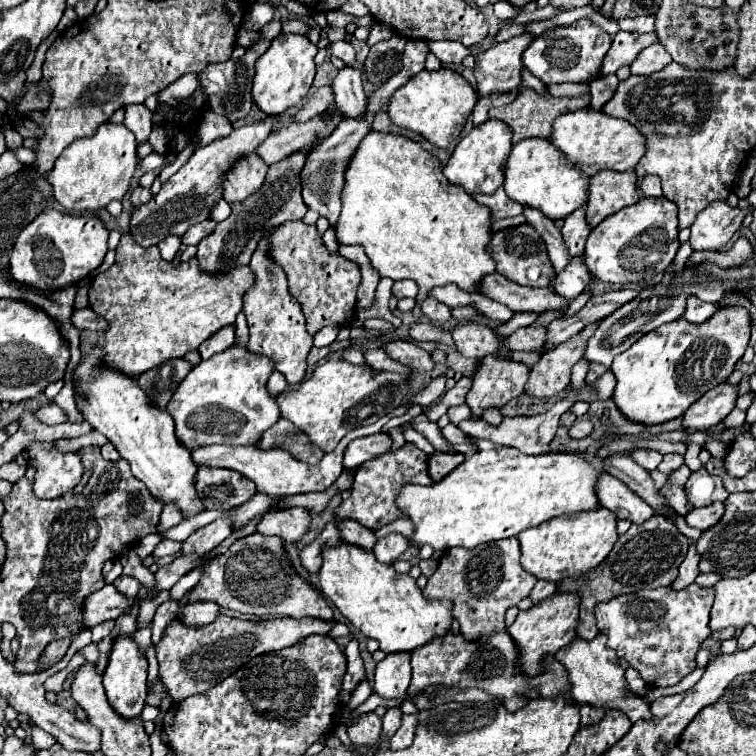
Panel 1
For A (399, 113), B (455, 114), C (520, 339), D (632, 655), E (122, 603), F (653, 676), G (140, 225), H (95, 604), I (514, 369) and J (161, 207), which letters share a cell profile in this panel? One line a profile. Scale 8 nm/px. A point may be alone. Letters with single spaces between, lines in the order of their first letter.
A B
C
D F
E H
G J
I

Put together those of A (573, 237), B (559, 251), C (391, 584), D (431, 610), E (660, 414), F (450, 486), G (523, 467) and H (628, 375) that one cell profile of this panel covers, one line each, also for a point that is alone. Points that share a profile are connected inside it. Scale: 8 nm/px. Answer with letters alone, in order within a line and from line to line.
A
B
C D
E H
F G

